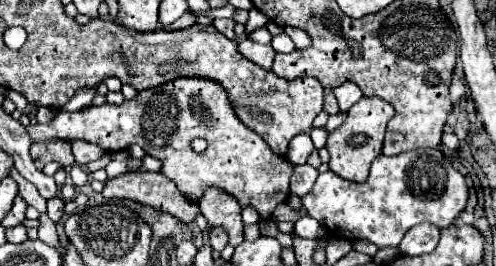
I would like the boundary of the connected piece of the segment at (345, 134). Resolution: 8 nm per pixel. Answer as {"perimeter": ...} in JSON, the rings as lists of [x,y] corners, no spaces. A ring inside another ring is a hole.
{"perimeter":[[[362,97],[356,105],[352,105],[344,123],[328,135],[326,149],[330,151],[330,163],[328,163],[330,171],[348,181],[364,183],[368,179],[372,161],[382,153],[386,125],[392,119],[392,115],[394,115],[392,105],[380,97]]]}

